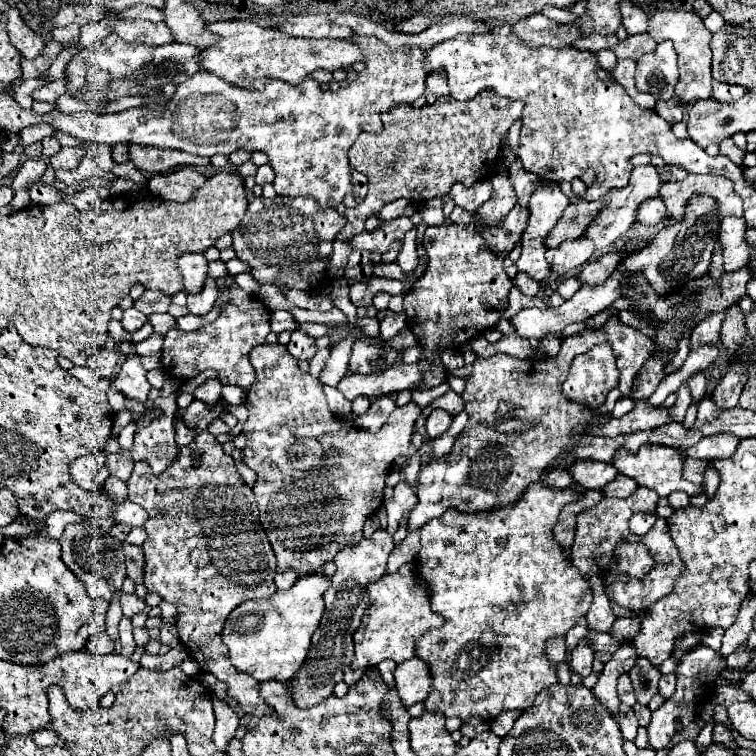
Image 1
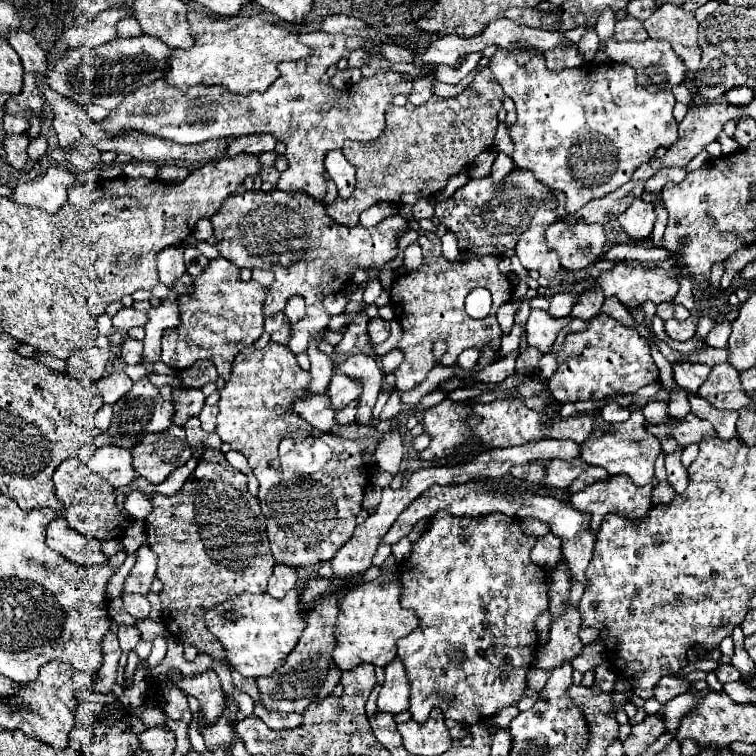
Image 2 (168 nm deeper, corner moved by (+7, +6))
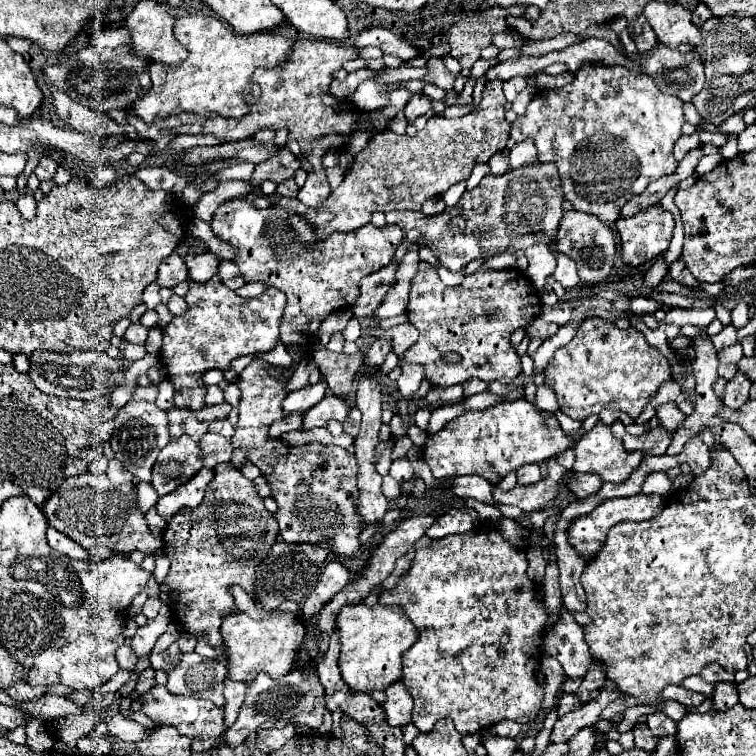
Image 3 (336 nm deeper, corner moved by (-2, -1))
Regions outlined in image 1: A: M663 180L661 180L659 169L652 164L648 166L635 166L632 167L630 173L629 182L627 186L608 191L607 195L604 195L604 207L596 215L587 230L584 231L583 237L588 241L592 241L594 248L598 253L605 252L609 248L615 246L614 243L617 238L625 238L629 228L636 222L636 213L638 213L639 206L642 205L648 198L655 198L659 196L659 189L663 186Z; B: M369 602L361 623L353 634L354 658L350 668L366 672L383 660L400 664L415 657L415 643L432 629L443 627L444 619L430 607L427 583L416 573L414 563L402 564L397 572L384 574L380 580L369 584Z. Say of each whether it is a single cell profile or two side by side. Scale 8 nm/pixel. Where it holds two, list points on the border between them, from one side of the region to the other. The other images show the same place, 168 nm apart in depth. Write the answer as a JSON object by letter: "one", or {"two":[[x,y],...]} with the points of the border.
{"A":"one","B":"one"}

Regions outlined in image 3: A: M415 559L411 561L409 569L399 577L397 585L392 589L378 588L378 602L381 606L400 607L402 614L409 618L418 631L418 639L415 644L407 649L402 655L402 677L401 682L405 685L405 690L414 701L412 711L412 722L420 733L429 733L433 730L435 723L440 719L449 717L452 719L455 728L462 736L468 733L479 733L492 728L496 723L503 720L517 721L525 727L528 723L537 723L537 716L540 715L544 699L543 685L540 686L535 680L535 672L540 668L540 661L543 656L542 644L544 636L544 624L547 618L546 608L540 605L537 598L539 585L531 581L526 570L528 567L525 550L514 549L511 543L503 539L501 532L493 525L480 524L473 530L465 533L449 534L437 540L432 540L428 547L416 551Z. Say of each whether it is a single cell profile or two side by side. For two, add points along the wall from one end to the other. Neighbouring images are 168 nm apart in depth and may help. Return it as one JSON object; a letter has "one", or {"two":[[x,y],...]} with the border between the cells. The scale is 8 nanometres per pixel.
{"A":"one"}

